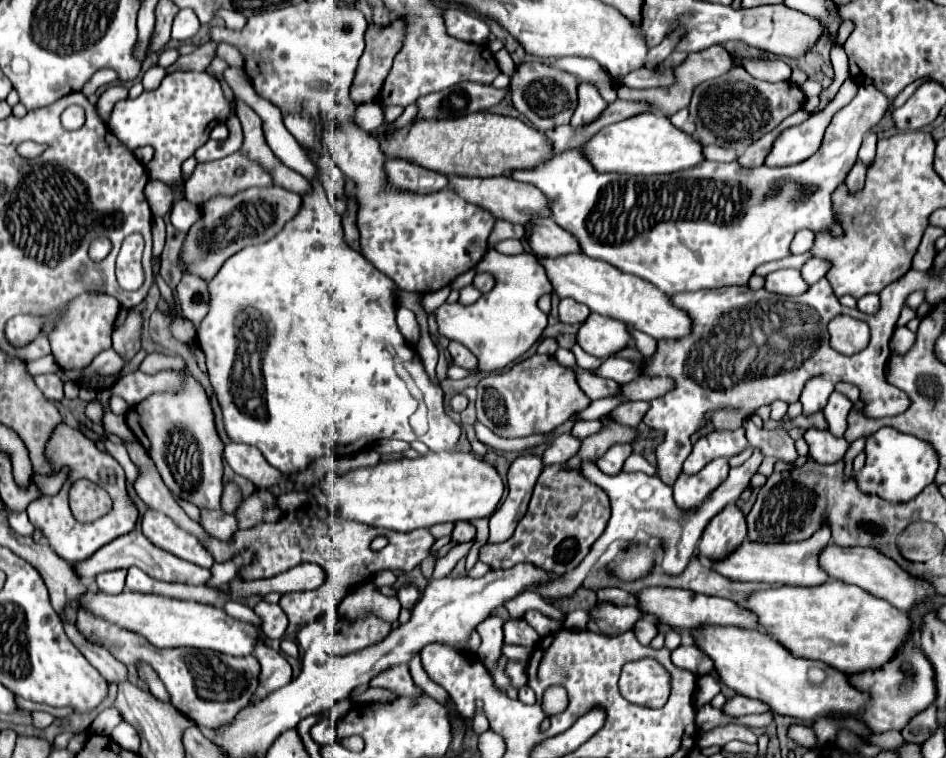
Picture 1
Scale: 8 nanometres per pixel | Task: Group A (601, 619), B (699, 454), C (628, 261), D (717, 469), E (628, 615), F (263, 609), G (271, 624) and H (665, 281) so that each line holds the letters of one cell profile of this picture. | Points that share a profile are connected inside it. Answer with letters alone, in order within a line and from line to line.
A E
B
C H
D
F G

